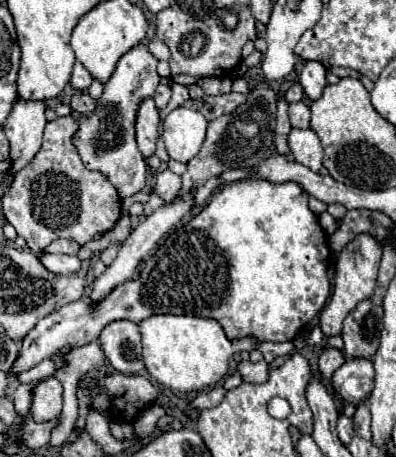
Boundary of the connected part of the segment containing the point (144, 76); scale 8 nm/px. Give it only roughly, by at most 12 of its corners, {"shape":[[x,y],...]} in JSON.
{"shape":[[146,44],[116,64],[96,112],[78,116],[82,162],[122,198],[146,188],[134,140],[160,76]]}

